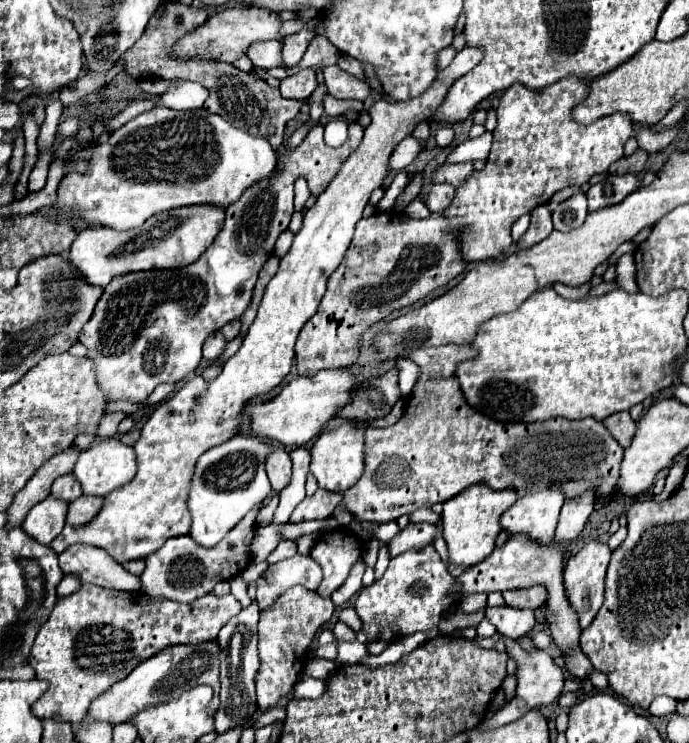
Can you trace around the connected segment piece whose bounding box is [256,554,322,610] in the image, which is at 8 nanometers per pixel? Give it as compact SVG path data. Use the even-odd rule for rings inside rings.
M292 556L282 562L270 564L268 570L258 578L258 606L270 608L280 594L292 586L304 586L306 590L316 590L322 580L320 566L310 556Z

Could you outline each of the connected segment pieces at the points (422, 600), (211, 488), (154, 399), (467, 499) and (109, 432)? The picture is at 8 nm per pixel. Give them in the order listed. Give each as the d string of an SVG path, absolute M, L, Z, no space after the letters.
M430 544L422 550L402 552L396 558L392 558L382 580L364 588L360 596L356 596L354 610L362 618L362 630L370 636L370 640L376 640L380 636L380 640L390 642L394 640L394 636L400 638L436 628L444 608L448 608L454 602L454 598L448 594L454 590L454 582L454 576L448 572L436 548Z
M238 434L200 456L188 498L192 514L190 536L198 544L208 548L216 546L258 502L272 492L264 468L266 454L270 454L270 450L272 446L268 442L252 438L250 434Z
M161 384L156 387L154 392L147 398L143 409L149 405L155 405L165 400L175 389L175 384Z
M474 484L462 490L458 496L450 498L444 504L442 520L444 520L444 540L448 546L448 562L452 566L474 566L482 562L492 550L496 536L500 534L500 516L516 502L514 490L492 490L486 484Z
M114 412L114 414L106 414L98 426L98 436L102 438L110 438L118 434L118 424L120 420L124 420L126 414L124 412Z

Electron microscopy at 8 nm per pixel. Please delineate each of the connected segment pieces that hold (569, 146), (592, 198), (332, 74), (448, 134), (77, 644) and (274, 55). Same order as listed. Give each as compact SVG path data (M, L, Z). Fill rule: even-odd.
M562 78L562 82L556 82L554 86L546 86L546 90L526 90L522 84L510 86L510 90L504 92L498 106L498 126L494 130L494 142L492 152L488 156L488 164L482 172L474 172L458 190L452 206L444 212L448 220L462 218L470 224L470 228L464 230L460 242L462 242L462 254L470 262L496 258L498 254L506 252L512 246L512 224L534 208L534 196L536 206L546 204L550 196L554 196L558 190L568 186L582 186L586 184L594 174L602 174L608 170L610 164L614 164L618 158L624 156L624 144L628 138L634 136L634 122L630 120L630 114L618 112L606 118L600 118L598 122L584 126L578 124L572 118L572 110L578 102L582 102L588 94L590 82L582 82L580 78Z
M634 174L606 176L602 182L590 186L590 190L586 194L588 196L588 212L622 202L630 192L636 190L636 186L638 186L638 178Z
M326 66L322 74L324 74L328 94L338 100L366 100L366 96L370 94L368 84L346 74L338 66Z
M442 126L442 128L438 128L438 132L436 132L436 142L438 142L440 148L450 146L452 140L454 140L454 130L452 130L452 126Z
M82 584L78 592L72 596L60 598L48 618L48 622L40 628L32 652L28 656L30 666L36 670L36 678L48 680L50 688L44 692L32 706L34 716L40 720L52 718L68 724L78 724L88 712L88 704L106 692L110 686L126 678L140 662L146 658L152 658L160 650L168 646L180 646L180 644L202 644L210 642L218 636L220 628L234 618L240 612L240 602L228 594L228 596L214 596L206 594L202 598L196 598L190 604L178 604L166 598L150 598L142 592L118 592L100 588L94 584Z
M264 40L248 46L246 56L252 60L254 68L272 68L282 62L282 44L280 40Z

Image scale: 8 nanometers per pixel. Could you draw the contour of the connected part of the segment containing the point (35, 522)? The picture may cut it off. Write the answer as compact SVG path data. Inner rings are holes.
M48 496L46 500L36 504L26 514L26 518L22 522L22 528L34 540L48 546L62 532L64 520L66 520L66 510L68 510L68 502L62 502L60 498Z

